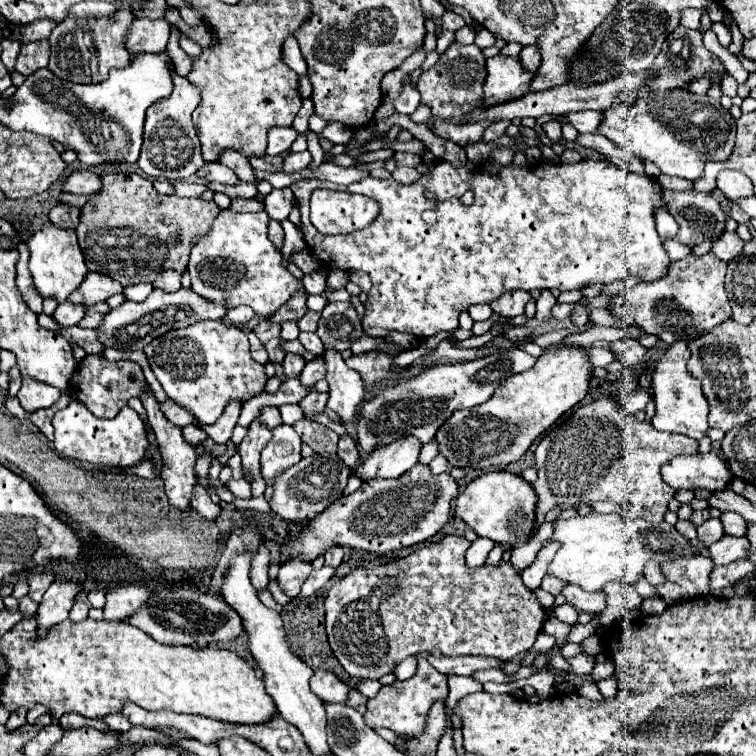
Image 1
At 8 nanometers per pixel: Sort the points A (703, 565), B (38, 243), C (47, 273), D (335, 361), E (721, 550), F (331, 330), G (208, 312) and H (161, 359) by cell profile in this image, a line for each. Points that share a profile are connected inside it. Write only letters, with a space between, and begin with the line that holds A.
A
B C
D
E
F
G
H

